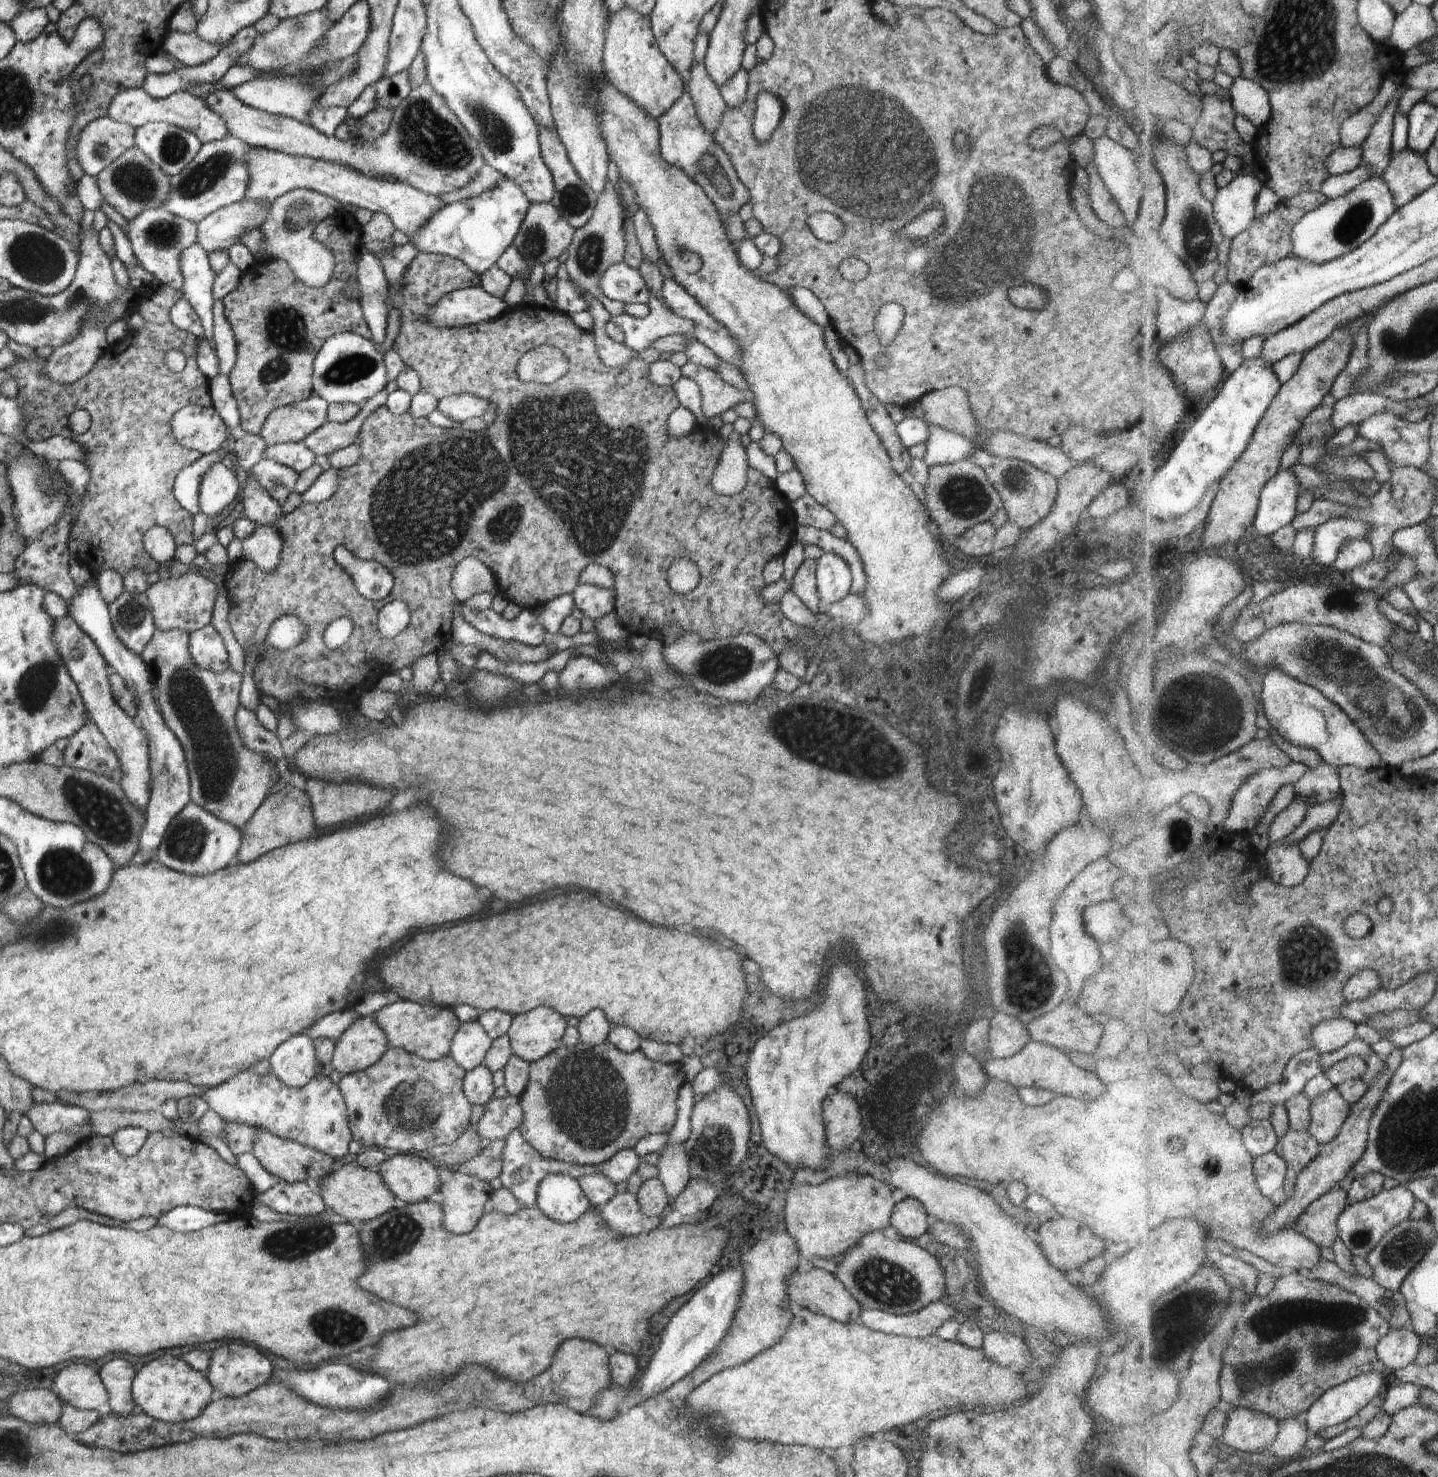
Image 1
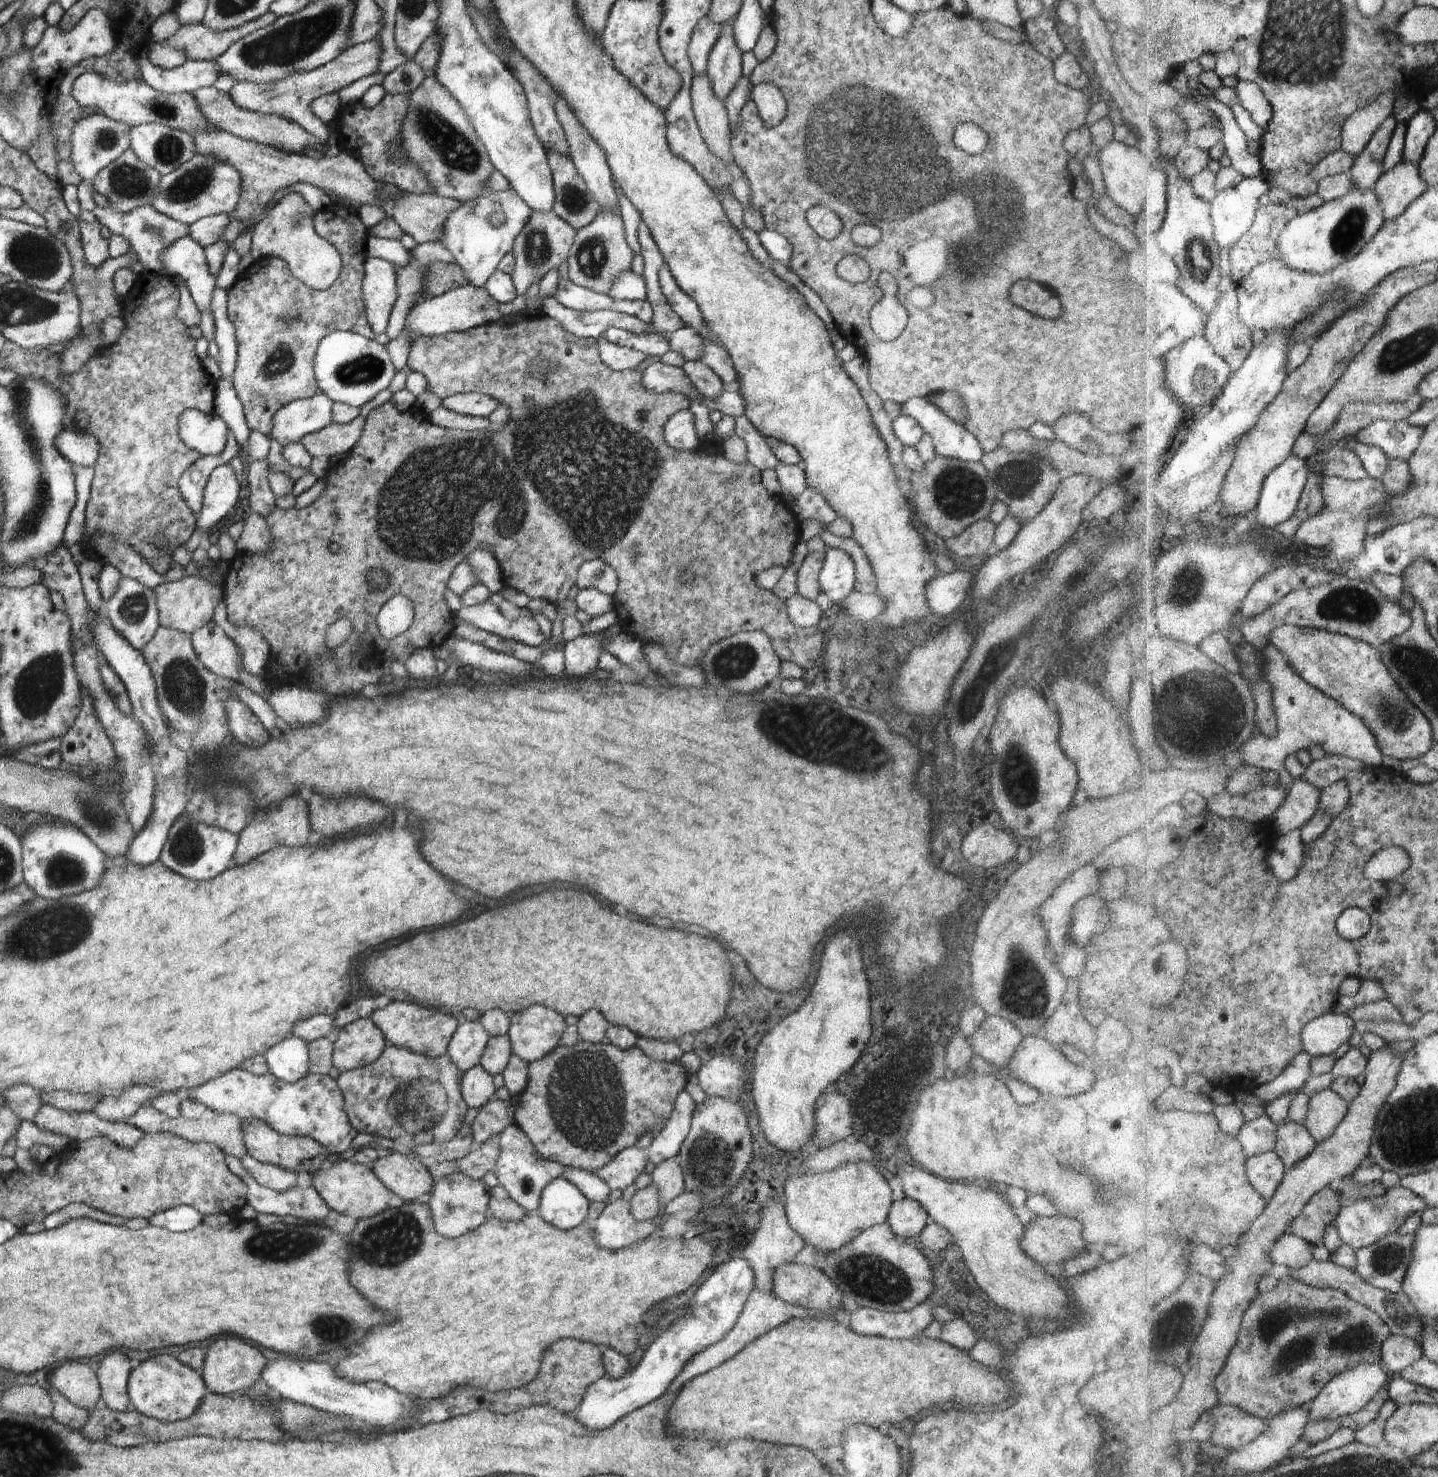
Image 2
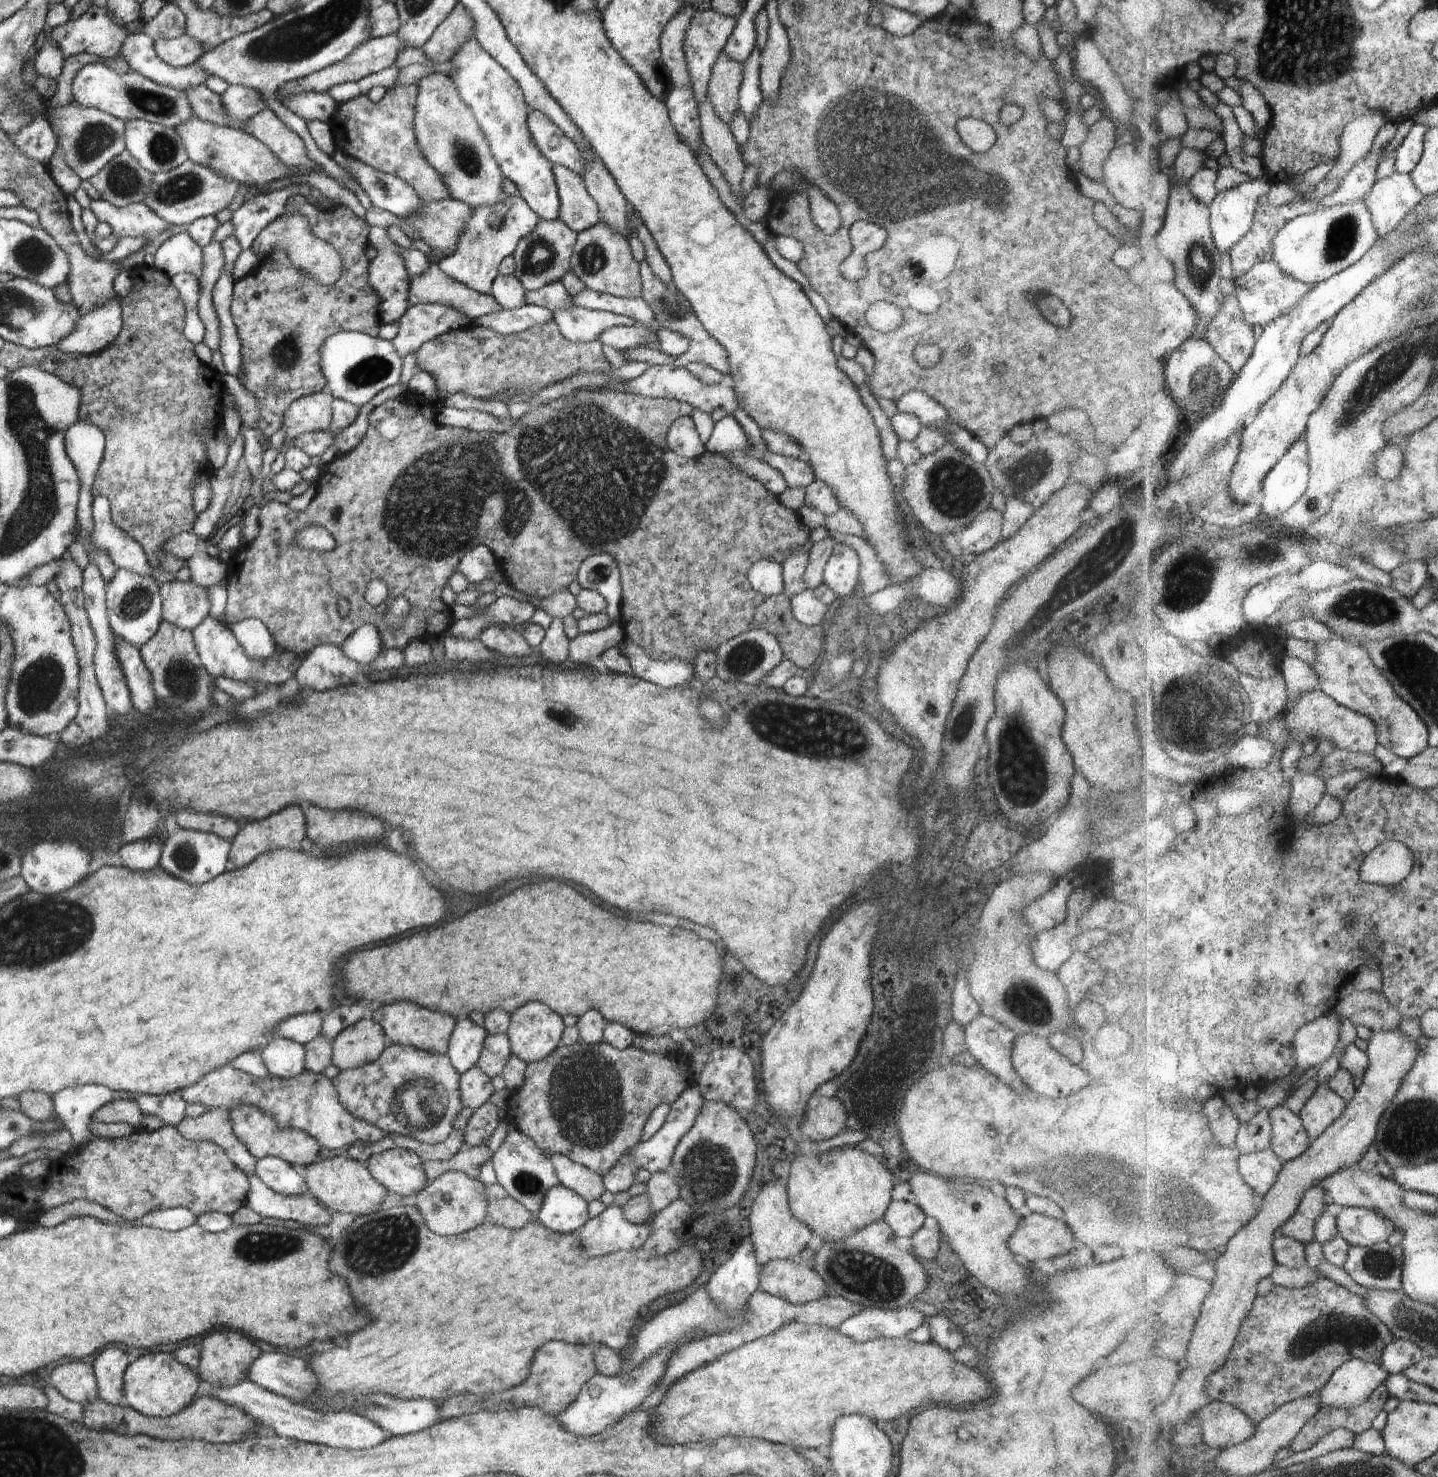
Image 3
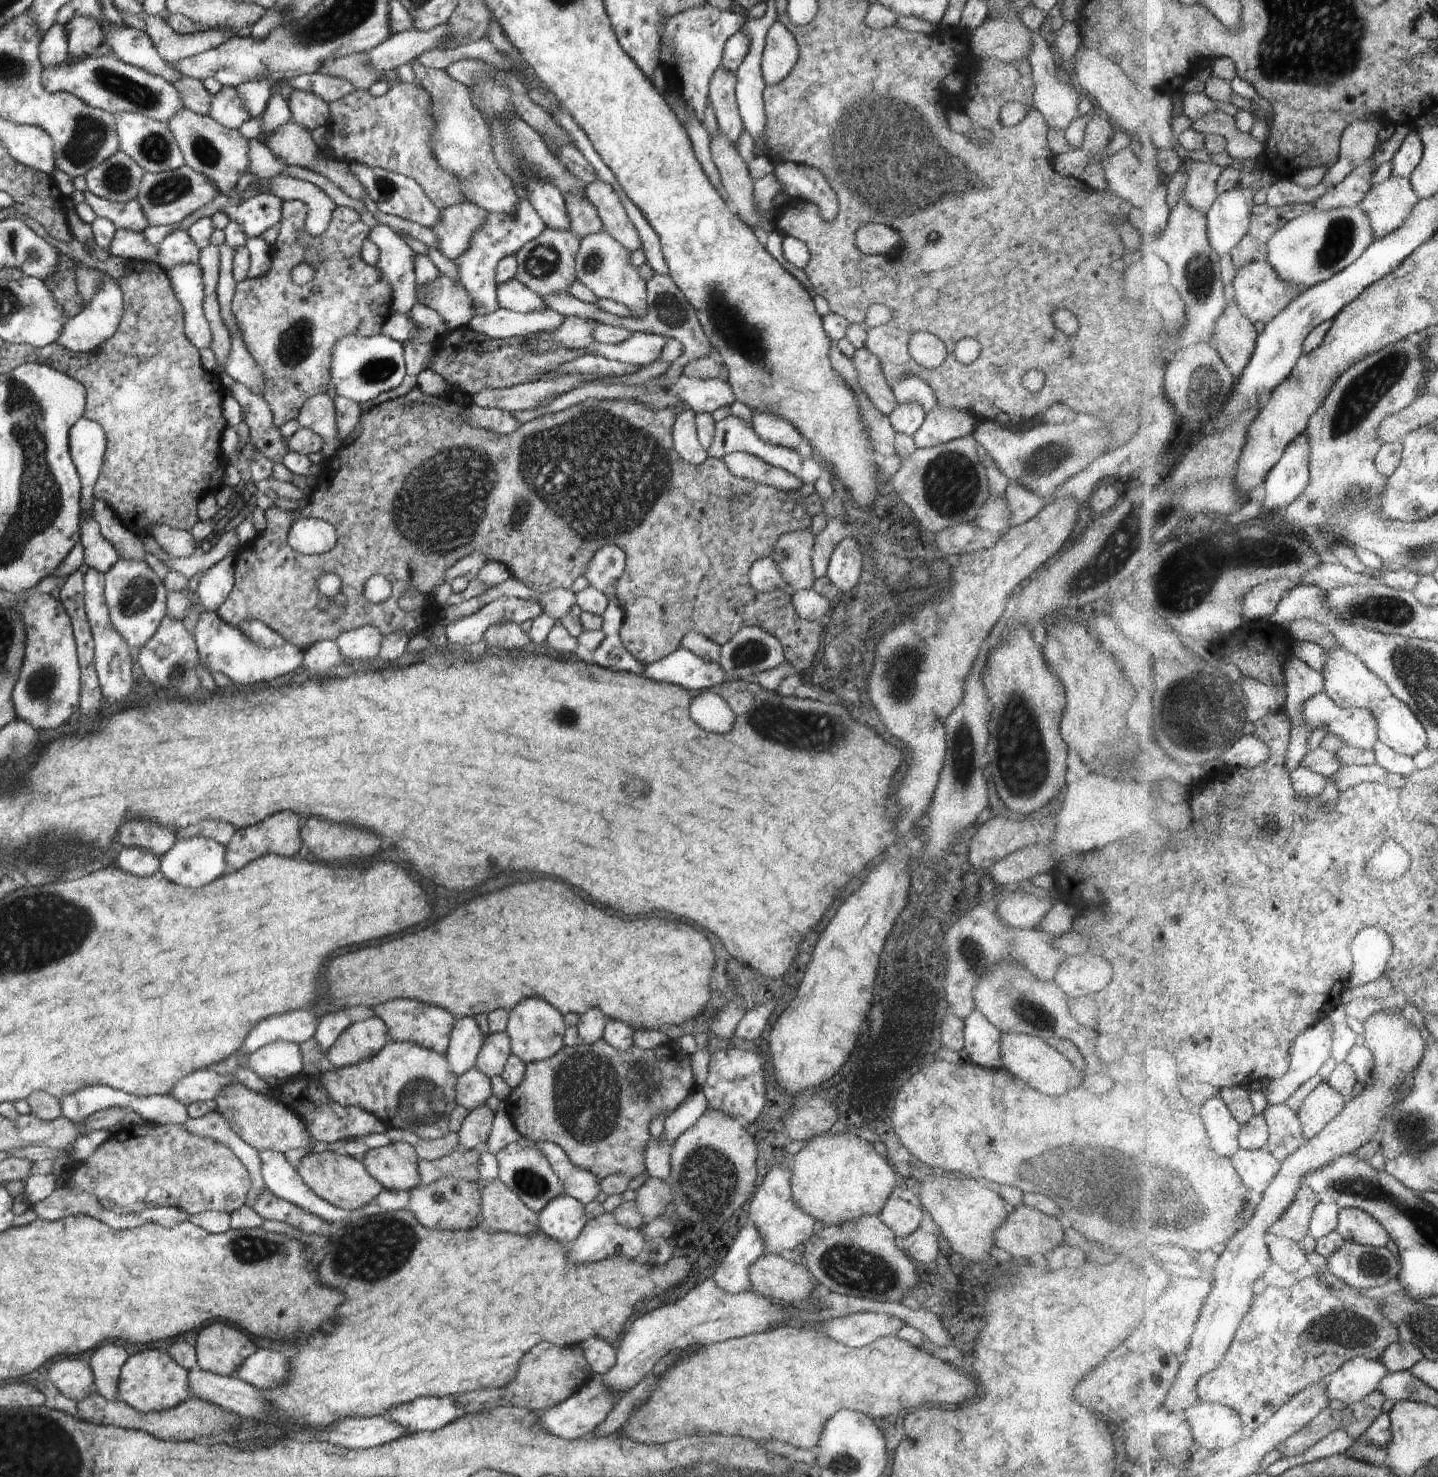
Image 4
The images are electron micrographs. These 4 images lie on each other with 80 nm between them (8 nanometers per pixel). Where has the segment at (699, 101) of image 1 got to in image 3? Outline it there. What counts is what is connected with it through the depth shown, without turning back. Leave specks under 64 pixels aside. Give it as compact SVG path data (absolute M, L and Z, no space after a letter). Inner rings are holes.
M708 99L697 106L697 111L701 124L701 142L728 184L731 184L737 199L743 204L746 197L741 196L739 190L746 165L741 159L740 146L734 140L729 126L721 121Z

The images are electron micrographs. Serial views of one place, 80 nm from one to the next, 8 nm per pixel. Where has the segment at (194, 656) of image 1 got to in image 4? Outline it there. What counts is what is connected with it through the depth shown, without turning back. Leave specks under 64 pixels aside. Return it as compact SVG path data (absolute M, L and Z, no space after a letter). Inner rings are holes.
M206 610L199 614L193 637L199 652L200 665L211 674L225 674L233 683L238 682L242 686L267 683L284 674L297 672L303 666L304 650L290 643L271 649L259 647L247 639L238 627L224 622L220 615Z

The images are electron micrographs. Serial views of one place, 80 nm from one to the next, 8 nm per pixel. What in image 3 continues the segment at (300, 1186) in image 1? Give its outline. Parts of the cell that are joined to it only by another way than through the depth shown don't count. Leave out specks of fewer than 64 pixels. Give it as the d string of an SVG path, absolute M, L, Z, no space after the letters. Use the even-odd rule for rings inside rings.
M246 1174L249 1180L246 1206L262 1218L300 1222L311 1229L328 1225L332 1214L310 1192L301 1195L284 1195L270 1190L255 1174Z

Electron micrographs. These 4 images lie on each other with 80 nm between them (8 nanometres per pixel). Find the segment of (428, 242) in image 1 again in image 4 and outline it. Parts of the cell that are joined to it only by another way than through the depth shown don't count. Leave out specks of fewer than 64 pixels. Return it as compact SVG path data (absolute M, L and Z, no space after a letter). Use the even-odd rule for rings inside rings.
M520 200L514 216L504 216L504 214L488 214L488 218L484 220L484 224L472 234L472 240L468 244L468 248L464 250L464 254L460 254L454 259L454 264L458 268L458 276L460 276L460 284L468 296L470 296L470 304L475 306L476 315L487 315L493 313L498 307L497 284L495 280L496 266L507 257L515 256L516 252L536 240L542 230L546 228L544 220L540 218L538 212L529 204L527 200Z

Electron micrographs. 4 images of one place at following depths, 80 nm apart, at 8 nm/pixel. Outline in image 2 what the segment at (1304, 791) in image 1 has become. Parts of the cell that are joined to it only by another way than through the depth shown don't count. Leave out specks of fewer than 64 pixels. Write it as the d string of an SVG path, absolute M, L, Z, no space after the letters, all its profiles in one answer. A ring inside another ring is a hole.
M1328 755L1321 761L1313 761L1300 779L1311 782L1314 786L1322 789L1323 792L1324 789L1341 781L1344 775L1352 769L1363 771L1366 768L1369 768L1369 766L1362 761L1350 759L1346 756Z

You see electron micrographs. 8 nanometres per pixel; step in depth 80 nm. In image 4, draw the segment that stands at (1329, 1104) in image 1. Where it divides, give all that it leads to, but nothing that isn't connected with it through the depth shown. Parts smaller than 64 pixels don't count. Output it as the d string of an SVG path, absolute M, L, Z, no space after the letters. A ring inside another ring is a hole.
M1321 1082L1298 1111L1305 1138L1316 1138L1346 1107L1348 1098L1329 1082Z

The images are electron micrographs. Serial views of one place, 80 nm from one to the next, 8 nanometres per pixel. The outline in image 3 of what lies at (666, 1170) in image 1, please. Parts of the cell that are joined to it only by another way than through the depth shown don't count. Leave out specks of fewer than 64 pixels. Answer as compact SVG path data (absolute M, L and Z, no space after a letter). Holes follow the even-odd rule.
M672 1166L668 1168L668 1171L651 1173L645 1190L650 1199L651 1213L664 1210L679 1197L680 1185L677 1183L677 1176L674 1174L675 1171Z

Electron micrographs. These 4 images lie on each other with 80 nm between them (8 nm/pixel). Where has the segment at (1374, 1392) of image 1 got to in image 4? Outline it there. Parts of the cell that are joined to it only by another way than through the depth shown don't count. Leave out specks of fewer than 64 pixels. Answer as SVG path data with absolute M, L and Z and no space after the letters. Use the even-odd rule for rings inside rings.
M1356 1357L1349 1360L1328 1380L1329 1395L1332 1401L1360 1402L1377 1391L1389 1368L1382 1360Z

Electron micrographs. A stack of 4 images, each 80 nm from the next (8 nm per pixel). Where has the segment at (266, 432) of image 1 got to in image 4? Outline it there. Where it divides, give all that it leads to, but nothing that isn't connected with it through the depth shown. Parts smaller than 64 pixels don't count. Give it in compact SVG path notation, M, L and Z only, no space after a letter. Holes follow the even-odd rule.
M322 393L307 398L295 420L300 427L309 428L323 438L323 449L320 455L326 456L327 460L334 457L343 445L337 437L335 406L328 394Z

